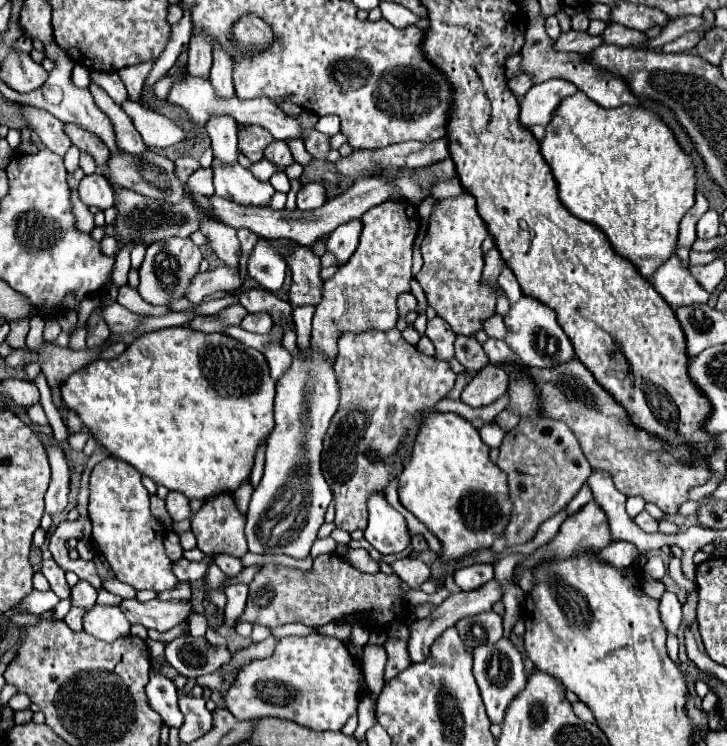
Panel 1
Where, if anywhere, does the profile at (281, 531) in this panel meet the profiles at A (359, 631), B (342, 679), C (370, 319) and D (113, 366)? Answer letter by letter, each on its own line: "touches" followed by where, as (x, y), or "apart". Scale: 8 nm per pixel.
A: apart
B: apart
C: touches (321, 351)
D: touches (272, 411)

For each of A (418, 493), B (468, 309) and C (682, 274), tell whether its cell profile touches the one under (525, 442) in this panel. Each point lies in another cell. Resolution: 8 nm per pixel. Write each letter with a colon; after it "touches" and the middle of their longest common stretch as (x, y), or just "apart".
A: touches (508, 492)
B: apart
C: apart

